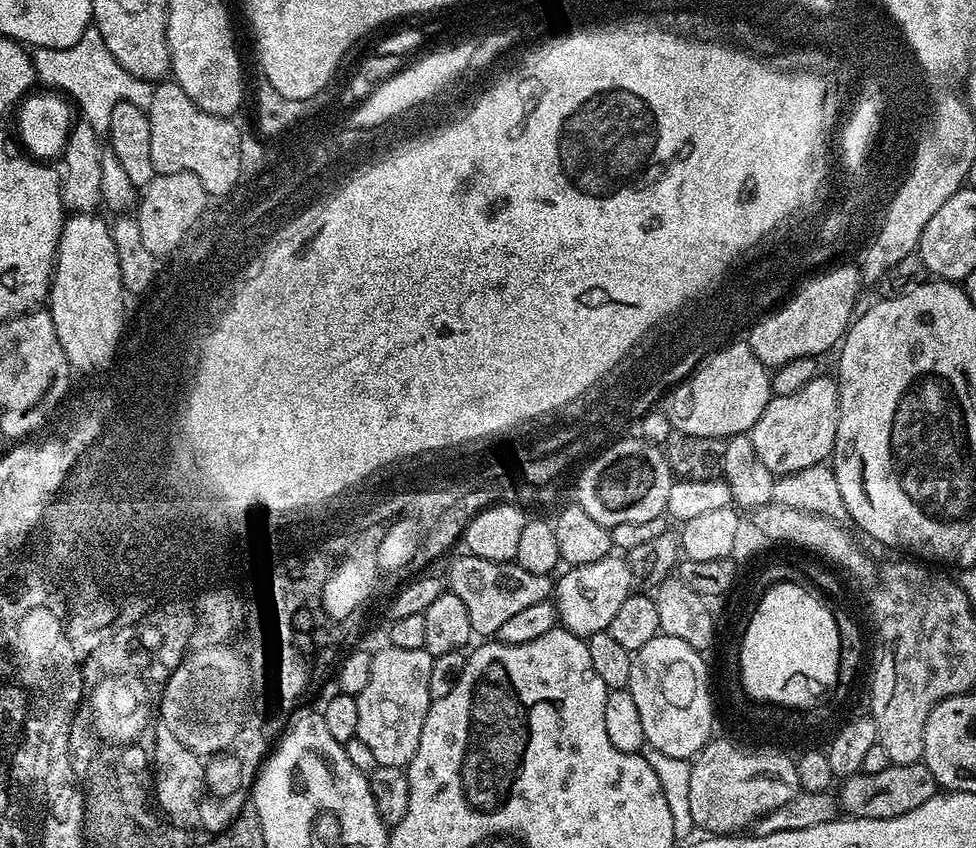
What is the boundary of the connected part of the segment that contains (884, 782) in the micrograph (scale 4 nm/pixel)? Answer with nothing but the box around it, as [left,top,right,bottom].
[838,762,938,818]

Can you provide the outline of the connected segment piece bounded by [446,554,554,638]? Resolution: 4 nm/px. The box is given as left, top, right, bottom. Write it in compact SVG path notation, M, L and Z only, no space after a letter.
M461 554L452 560L452 565L446 571L447 587L462 598L466 605L466 614L470 614L470 626L473 633L480 638L495 637L502 622L514 618L526 606L534 606L534 602L549 599L554 592L554 580L551 575L530 574L530 570L522 570L514 562L490 562L486 558Z

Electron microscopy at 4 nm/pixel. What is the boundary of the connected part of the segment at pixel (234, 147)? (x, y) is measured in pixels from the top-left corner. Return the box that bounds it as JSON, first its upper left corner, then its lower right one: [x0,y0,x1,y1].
[146,82,241,197]

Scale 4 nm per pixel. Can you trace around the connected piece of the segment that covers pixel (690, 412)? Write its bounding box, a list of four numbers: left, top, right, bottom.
[662,343,773,436]

